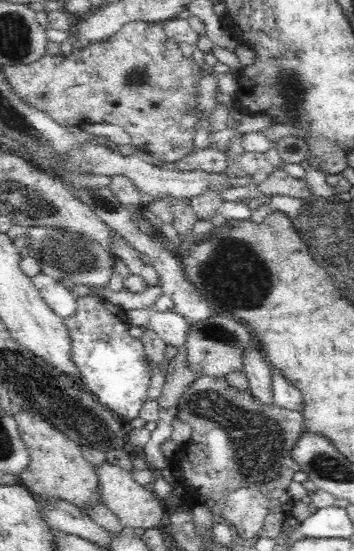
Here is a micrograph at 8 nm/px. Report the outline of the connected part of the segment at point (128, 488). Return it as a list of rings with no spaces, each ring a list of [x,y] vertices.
[[[101,462],[97,467],[94,466],[94,470],[97,476],[97,490],[99,490],[98,499],[119,518],[119,522],[127,529],[160,527],[165,515],[165,507],[161,505],[160,499],[155,496],[150,487],[139,485],[129,472],[109,462]]]

